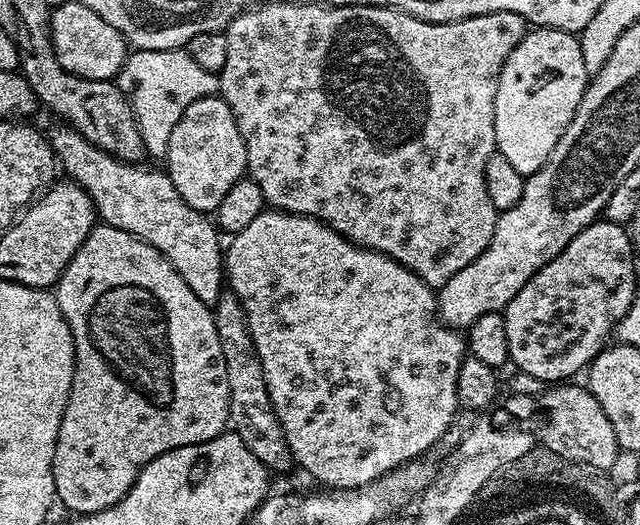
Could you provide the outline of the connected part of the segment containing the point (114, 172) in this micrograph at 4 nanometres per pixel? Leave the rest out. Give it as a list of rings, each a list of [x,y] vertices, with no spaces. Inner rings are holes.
[[[68,126],[55,129],[53,136],[51,135],[51,143],[54,157],[59,161],[60,167],[61,164],[65,167],[64,175],[80,184],[89,193],[93,199],[93,207],[97,209],[97,215],[104,223],[115,226],[119,230],[127,230],[127,234],[147,242],[152,248],[157,248],[163,254],[163,258],[171,262],[179,278],[183,278],[183,282],[191,286],[199,302],[210,306],[217,303],[227,280],[223,267],[223,240],[222,244],[220,240],[222,237],[219,235],[216,223],[206,213],[197,212],[191,206],[187,206],[187,202],[183,202],[179,190],[175,190],[171,182],[168,171],[160,167],[159,169],[144,168],[146,166],[144,163],[115,158],[99,150],[91,142],[87,142],[83,134],[79,134]]]

